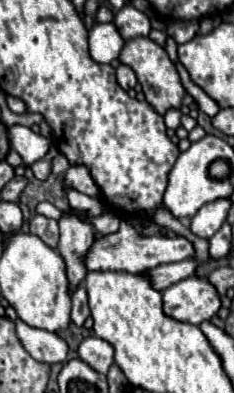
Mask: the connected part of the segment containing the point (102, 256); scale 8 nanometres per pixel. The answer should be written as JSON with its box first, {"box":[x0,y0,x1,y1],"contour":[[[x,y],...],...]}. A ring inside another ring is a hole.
{"box":[82,219,194,273],"contour":[[[122,219],[120,221],[120,229],[116,233],[108,233],[102,235],[98,239],[94,239],[92,247],[88,249],[88,253],[82,257],[86,263],[86,269],[110,269],[110,271],[130,271],[130,273],[140,273],[140,271],[148,271],[154,269],[158,265],[164,263],[176,263],[176,261],[184,261],[188,257],[194,257],[194,247],[186,237],[180,235],[144,235],[140,233],[130,219]]]}

